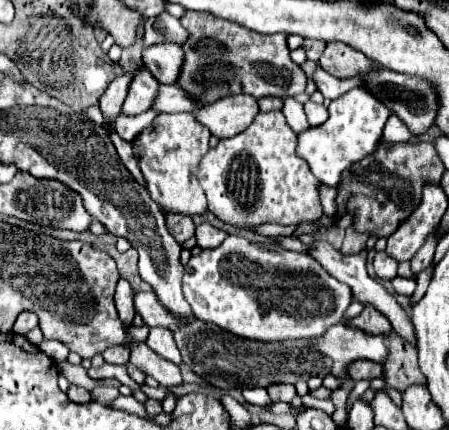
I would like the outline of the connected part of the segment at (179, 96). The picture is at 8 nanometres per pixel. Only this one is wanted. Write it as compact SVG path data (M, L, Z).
M161 85L159 97L153 105L153 109L161 113L175 113L175 111L193 113L199 107L201 107L199 101L191 101L191 97L187 97L187 93L183 93L183 89L179 89L177 85Z

